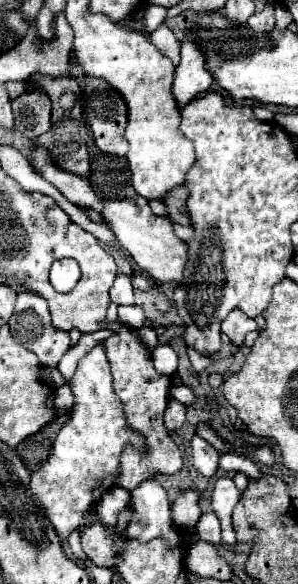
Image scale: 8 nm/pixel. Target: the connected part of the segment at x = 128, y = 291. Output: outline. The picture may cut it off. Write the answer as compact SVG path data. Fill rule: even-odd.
M120 274L114 284L112 284L112 294L110 294L110 300L116 302L116 304L130 304L134 306L134 288L130 284L130 276L124 276Z

